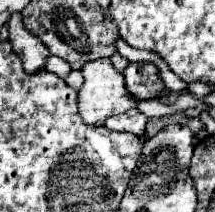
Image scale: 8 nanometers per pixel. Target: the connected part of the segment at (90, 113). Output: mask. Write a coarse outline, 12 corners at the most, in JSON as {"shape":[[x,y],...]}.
{"shape":[[109,59],[89,61],[77,91],[79,115],[103,125],[137,105]]}

